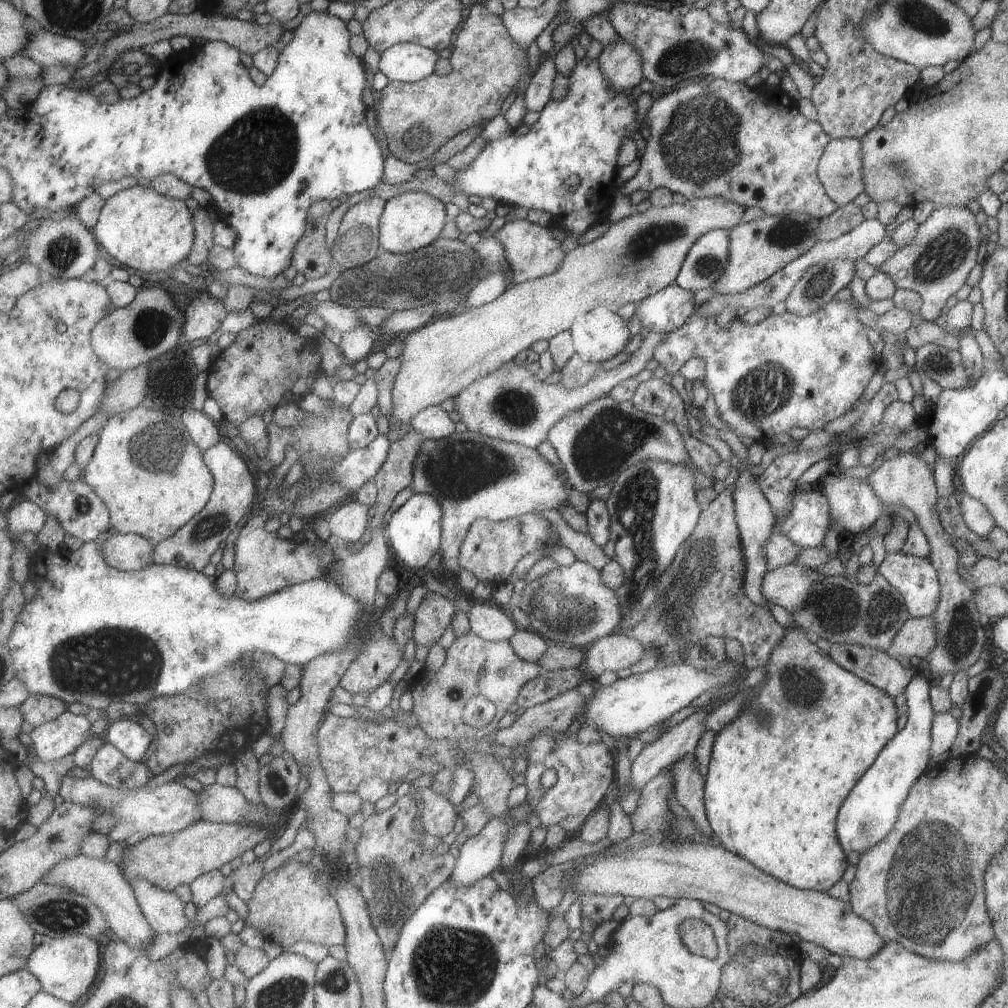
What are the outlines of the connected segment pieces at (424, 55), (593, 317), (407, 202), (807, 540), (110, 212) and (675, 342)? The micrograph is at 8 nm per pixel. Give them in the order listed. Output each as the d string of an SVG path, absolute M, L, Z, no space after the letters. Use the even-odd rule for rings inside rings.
M402 43L383 52L380 71L390 81L417 83L435 73L436 65L440 59L438 51L432 50L430 47L425 47L418 43Z
M598 307L580 317L572 332L577 352L595 364L624 352L631 340L628 322L606 307Z
M404 192L387 201L381 226L382 249L393 253L413 253L442 239L442 232L450 220L446 203L428 192Z
M800 491L795 494L789 514L781 523L776 522L774 532L780 532L794 544L806 547L817 547L824 544L824 534L830 528L830 512L824 491Z
M132 186L108 199L95 233L101 244L122 264L142 272L164 272L184 266L197 244L195 214L186 201L163 195L153 186Z
M852 296L850 300L834 299L828 304L821 306L810 316L799 317L797 314L792 314L788 311L779 315L772 313L762 322L753 326L746 326L741 320L742 317L736 316L735 319L729 321L722 326L722 328L716 325L715 316L696 315L694 312L681 327L670 332L667 339L656 347L653 358L655 365L662 365L668 373L673 375L675 375L680 367L690 358L694 358L695 356L703 358L705 361L705 376L703 382L707 388L707 392L712 394L712 398L714 398L717 415L722 419L724 424L730 426L730 428L739 435L741 434L744 437L753 435L755 440L765 443L768 438L778 436L778 434L782 434L782 432L788 433L791 428L808 428L808 430L811 431L822 430L828 422L836 420L836 418L840 418L842 414L846 414L846 412L850 411L852 406L856 404L856 401L861 398L862 393L866 390L866 386L868 386L868 382L870 382L870 378L874 376L874 373L878 370L883 370L883 361L880 354L876 353L876 350L874 350L868 341L868 328L859 321L858 308L860 308L860 301Z

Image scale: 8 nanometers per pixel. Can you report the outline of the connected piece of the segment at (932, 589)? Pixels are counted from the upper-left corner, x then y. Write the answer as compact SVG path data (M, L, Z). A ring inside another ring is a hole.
M902 551L885 554L885 559L878 566L878 572L896 588L898 594L904 597L906 606L912 617L927 617L933 614L941 601L941 586L939 578L929 557L912 557Z

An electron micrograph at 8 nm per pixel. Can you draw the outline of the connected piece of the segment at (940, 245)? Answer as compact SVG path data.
M973 207L936 208L926 222L919 224L916 238L880 263L878 272L890 276L897 289L917 292L923 298L919 314L926 320L934 320L940 316L948 298L966 284L970 270L978 262L982 238Z

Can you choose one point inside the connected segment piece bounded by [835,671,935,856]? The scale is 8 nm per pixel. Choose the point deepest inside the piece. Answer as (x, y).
(870, 811)

